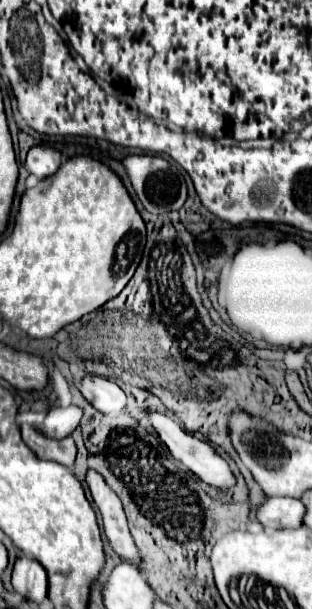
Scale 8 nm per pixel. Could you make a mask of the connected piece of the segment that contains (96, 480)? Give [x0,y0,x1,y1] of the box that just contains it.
[86,470,144,574]

